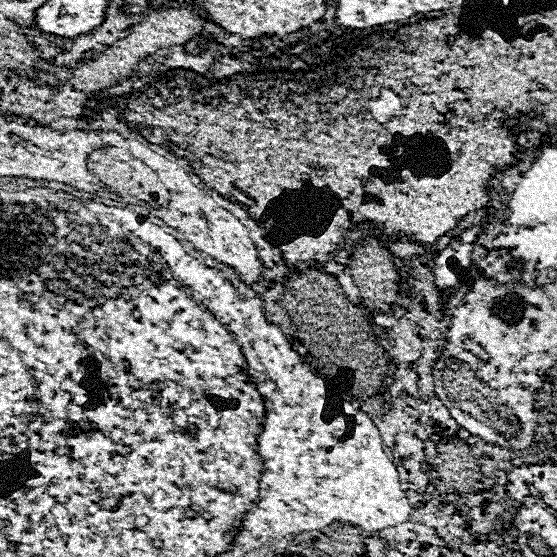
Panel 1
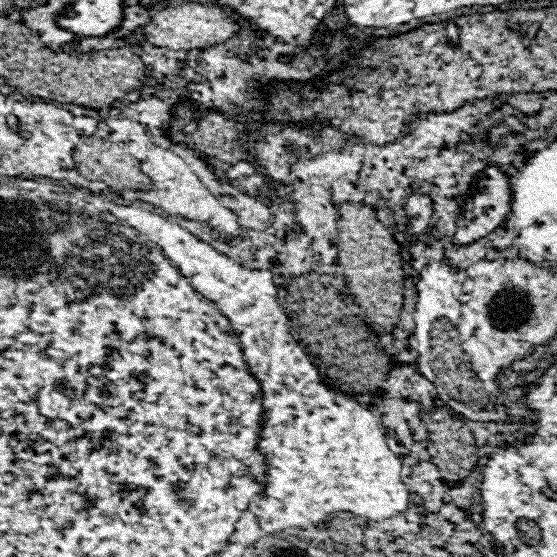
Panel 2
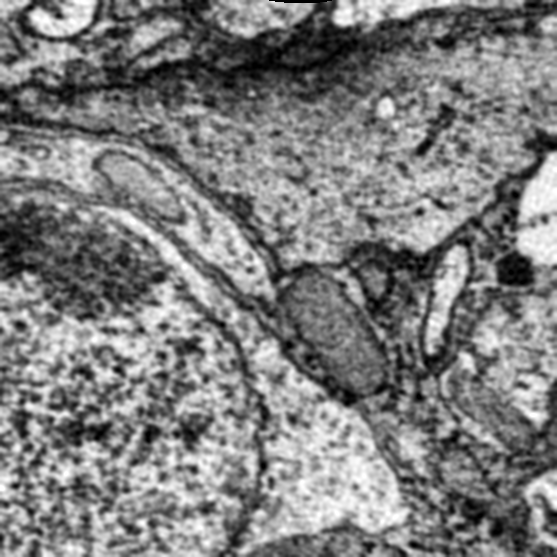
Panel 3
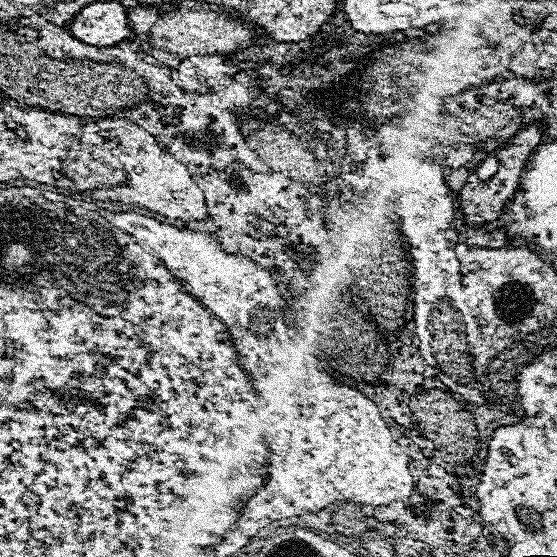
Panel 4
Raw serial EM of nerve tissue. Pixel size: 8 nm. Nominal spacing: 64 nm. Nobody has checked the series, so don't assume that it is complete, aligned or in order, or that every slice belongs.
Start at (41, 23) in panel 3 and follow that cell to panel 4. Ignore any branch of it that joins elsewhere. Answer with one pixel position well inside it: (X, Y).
(104, 25)

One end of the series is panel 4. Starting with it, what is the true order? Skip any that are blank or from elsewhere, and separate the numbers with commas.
4, 2, 1, 3

